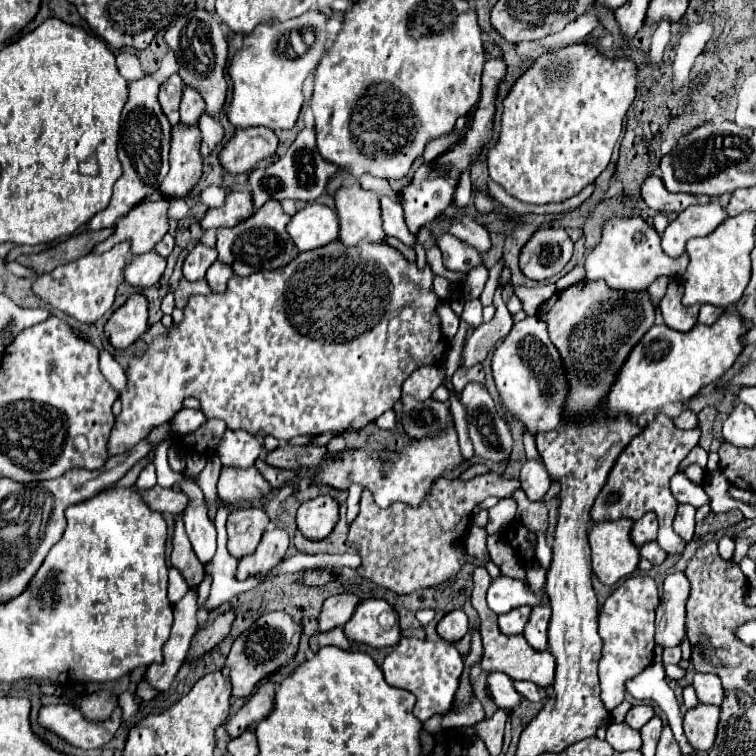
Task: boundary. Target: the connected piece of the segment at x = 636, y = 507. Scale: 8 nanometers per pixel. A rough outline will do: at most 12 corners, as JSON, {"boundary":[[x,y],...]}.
{"boundary":[[657,415],[615,461],[593,521],[659,513],[657,543],[683,553],[669,481],[699,443]]}

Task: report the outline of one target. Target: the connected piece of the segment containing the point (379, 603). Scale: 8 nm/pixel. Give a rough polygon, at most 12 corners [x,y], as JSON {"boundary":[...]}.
{"boundary":[[365,599],[345,623],[347,639],[393,647],[399,621],[389,631],[381,613],[395,613],[385,599]]}

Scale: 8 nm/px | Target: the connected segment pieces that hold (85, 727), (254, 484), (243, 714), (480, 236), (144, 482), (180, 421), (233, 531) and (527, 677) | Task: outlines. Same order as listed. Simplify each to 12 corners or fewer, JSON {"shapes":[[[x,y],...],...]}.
{"shapes":[[[43,705],[43,729],[79,749],[109,743],[121,709],[91,723],[69,705]],[[223,467],[223,503],[259,505],[273,487],[255,467]],[[263,683],[223,725],[231,737],[263,721],[275,703],[275,683]],[[453,217],[449,233],[475,247],[491,249],[487,229],[465,217]],[[149,463],[135,483],[137,489],[157,484],[154,464]],[[181,409],[169,427],[169,443],[207,421],[203,411]],[[259,507],[231,511],[229,553],[251,555],[271,519]],[[473,569],[471,603],[480,619],[481,669],[513,681],[553,683],[555,661],[523,635],[503,635],[485,595],[491,577]]]}

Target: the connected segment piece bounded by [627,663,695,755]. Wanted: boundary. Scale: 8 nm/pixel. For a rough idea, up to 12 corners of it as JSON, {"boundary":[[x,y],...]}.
{"boundary":[[651,663],[627,681],[635,699],[657,703],[687,755],[695,749],[683,735],[683,717],[663,663]]}

